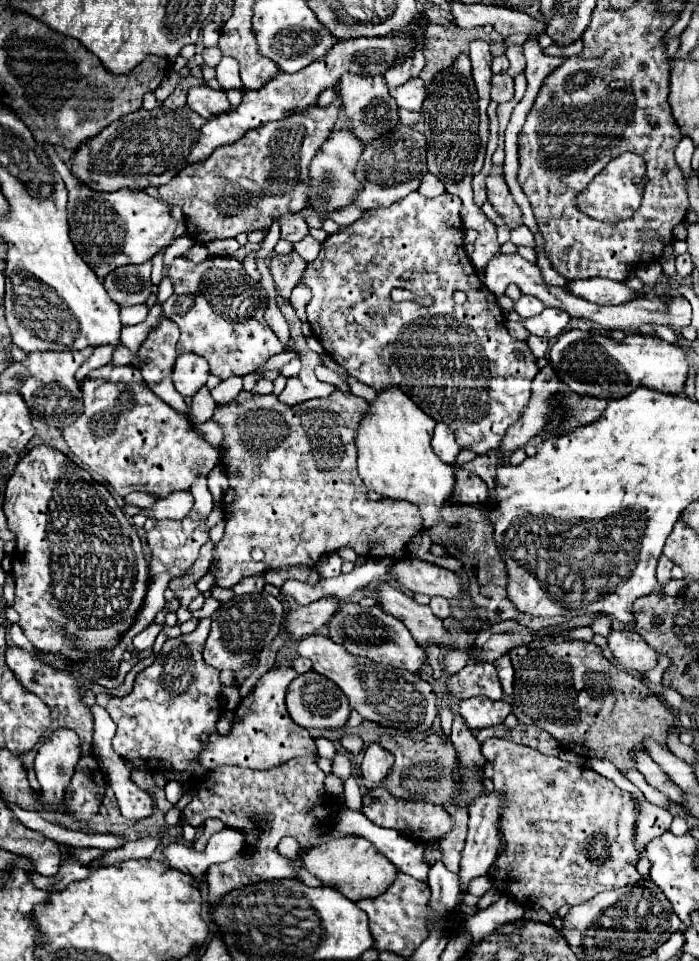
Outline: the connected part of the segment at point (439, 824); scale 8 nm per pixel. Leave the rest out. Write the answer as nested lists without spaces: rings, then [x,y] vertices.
[[[375,788],[371,790],[371,794],[377,794],[377,802],[371,800],[371,796],[363,798],[363,814],[375,822],[381,828],[393,828],[413,840],[417,840],[419,844],[433,844],[435,840],[441,840],[441,836],[445,836],[451,828],[453,828],[453,820],[451,816],[439,806],[439,804],[423,804],[423,802],[415,802],[415,800],[401,800],[395,798],[391,792],[387,792],[385,788]]]

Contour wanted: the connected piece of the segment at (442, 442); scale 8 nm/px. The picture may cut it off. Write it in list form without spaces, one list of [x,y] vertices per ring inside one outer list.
[[[439,422],[435,426],[435,434],[433,434],[433,442],[431,442],[435,454],[445,462],[445,464],[451,464],[451,466],[457,466],[455,464],[455,458],[457,454],[461,452],[461,448],[455,444],[455,438],[453,438],[453,432],[449,426],[445,426],[443,422]]]

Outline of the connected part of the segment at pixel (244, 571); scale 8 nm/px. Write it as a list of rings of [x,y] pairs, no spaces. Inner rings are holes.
[[[339,388],[327,398],[315,398],[301,402],[297,406],[287,406],[279,402],[275,394],[253,396],[251,392],[241,392],[229,406],[217,406],[213,420],[223,426],[223,464],[229,476],[229,488],[223,496],[225,510],[225,534],[213,548],[211,574],[215,578],[213,586],[233,588],[239,580],[247,576],[261,576],[271,568],[281,566],[309,566],[313,568],[321,556],[337,552],[347,546],[359,556],[397,556],[397,560],[407,556],[407,544],[411,538],[423,530],[421,512],[417,506],[405,502],[405,506],[391,506],[383,502],[371,502],[367,498],[367,488],[357,474],[357,426],[367,402],[351,392],[341,392]],[[259,546],[265,552],[261,562],[253,562],[251,550]]]

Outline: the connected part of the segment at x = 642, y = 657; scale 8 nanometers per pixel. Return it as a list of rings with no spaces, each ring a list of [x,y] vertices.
[[[611,630],[607,646],[613,652],[619,666],[645,674],[657,664],[655,650],[635,630]]]

